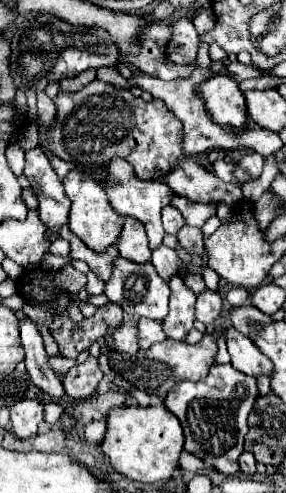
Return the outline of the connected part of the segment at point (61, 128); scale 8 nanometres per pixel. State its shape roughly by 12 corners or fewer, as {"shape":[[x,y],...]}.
{"shape":[[95,79],[59,91],[49,149],[65,161],[121,157],[163,179],[183,123],[161,99]]}

